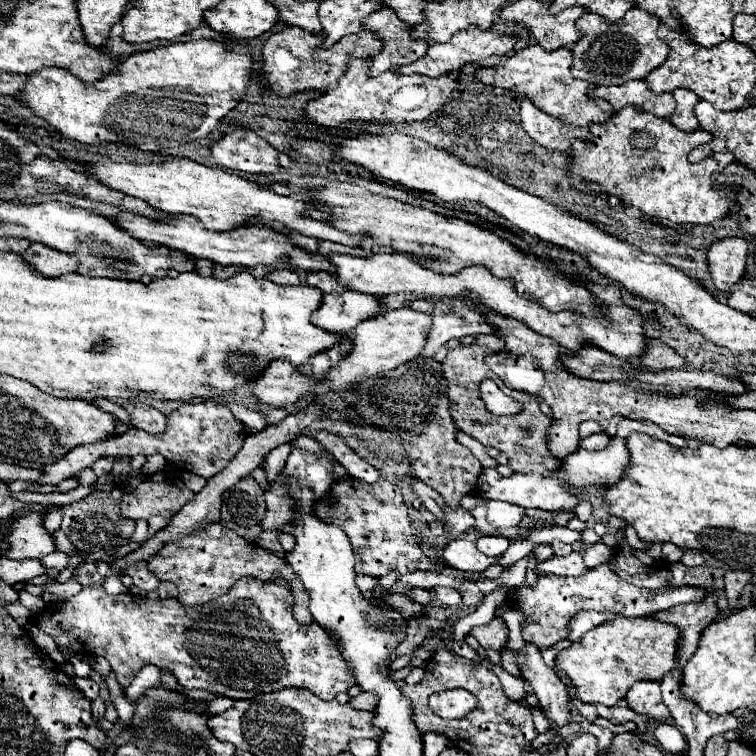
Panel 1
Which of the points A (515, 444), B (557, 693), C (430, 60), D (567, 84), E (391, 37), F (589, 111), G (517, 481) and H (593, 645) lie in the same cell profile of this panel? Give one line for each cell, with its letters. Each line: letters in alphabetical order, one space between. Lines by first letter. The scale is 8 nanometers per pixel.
A
B
C
D F
E
G
H

